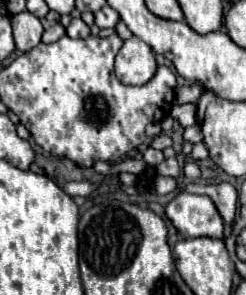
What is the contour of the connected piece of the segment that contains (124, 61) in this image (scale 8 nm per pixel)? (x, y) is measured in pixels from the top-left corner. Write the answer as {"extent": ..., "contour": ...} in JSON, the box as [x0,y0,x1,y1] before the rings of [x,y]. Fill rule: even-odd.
{"extent":[114,36,156,86],"contour":[[[136,36],[124,40],[114,64],[114,74],[122,84],[142,86],[154,78],[156,68],[154,52],[146,42],[140,42]]]}

